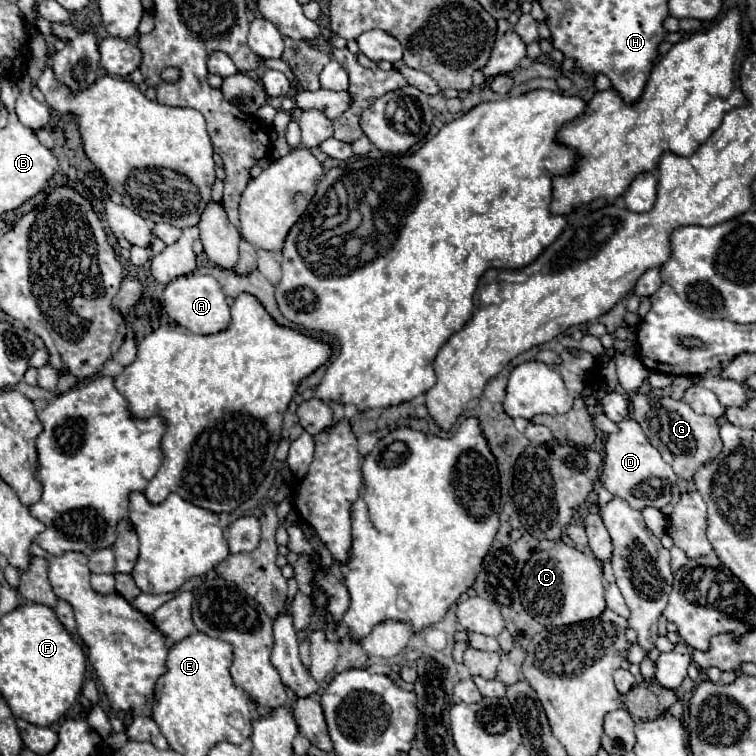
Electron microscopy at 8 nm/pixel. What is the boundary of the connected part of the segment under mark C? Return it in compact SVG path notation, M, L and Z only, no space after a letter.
M556 542L550 550L536 550L522 570L518 582L524 610L544 626L564 626L596 618L604 612L602 562L576 548Z

